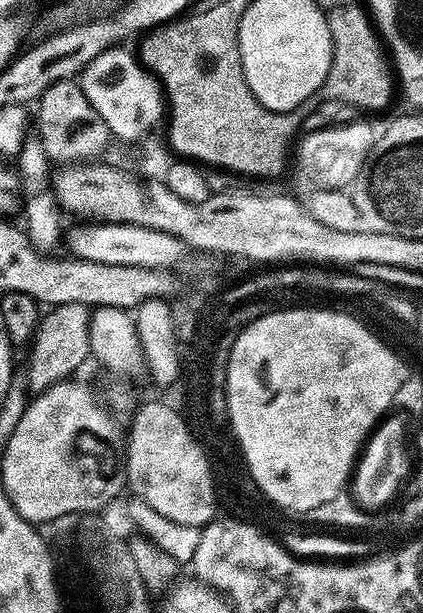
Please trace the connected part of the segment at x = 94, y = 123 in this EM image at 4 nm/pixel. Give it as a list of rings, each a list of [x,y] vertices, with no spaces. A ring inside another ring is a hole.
[[[63,80],[53,82],[51,86],[37,100],[39,110],[34,110],[33,125],[37,128],[38,137],[45,147],[45,155],[51,163],[62,167],[65,165],[78,165],[80,163],[91,163],[99,157],[107,149],[107,144],[112,144],[113,138],[109,127],[105,127],[105,119],[101,119],[101,115],[97,115],[97,111],[93,111],[93,103],[89,103],[89,99],[85,99],[85,91],[82,84],[78,80]]]

